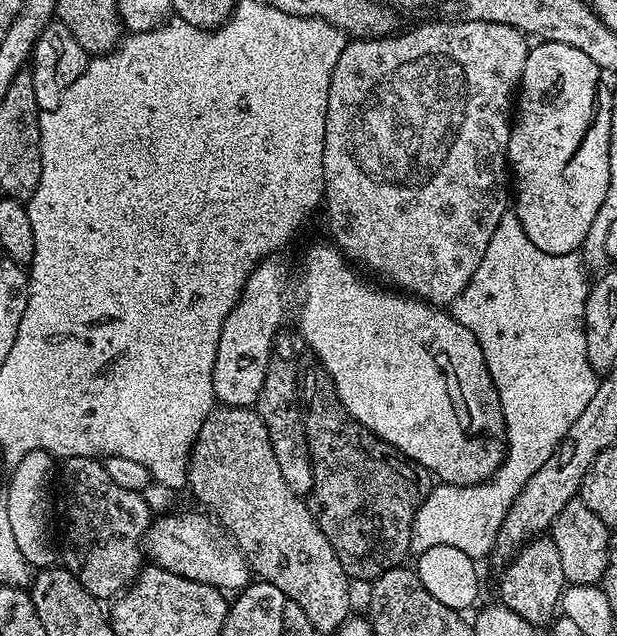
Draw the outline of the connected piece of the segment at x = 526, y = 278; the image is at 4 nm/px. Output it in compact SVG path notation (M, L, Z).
M514 213L501 217L489 241L489 249L485 249L485 257L481 257L481 265L477 265L477 273L473 273L469 285L465 285L449 310L461 325L465 325L465 329L469 329L469 333L473 333L473 337L477 337L477 345L481 345L481 353L485 353L485 365L503 410L503 463L490 479L472 487L451 487L448 483L432 486L421 509L417 509L411 526L412 552L433 549L435 545L451 545L470 559L482 561L486 555L488 558L494 550L501 521L505 521L505 513L509 513L513 501L517 501L517 493L521 493L521 489L525 489L525 481L529 481L529 477L549 461L565 433L569 433L573 421L577 421L585 405L589 405L599 387L600 376L589 365L585 349L583 318L589 290L586 273L585 264L578 254L541 253L541 249L529 241Z

